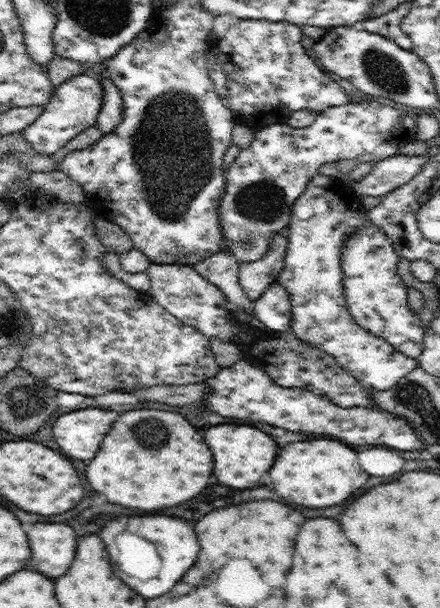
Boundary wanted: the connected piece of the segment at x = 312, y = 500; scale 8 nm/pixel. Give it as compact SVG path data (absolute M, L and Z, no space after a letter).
M314 439L314 441L298 441L280 449L274 467L270 469L270 479L280 497L292 501L296 505L306 507L332 507L342 503L360 491L368 473L358 465L356 451L332 441L332 439Z

